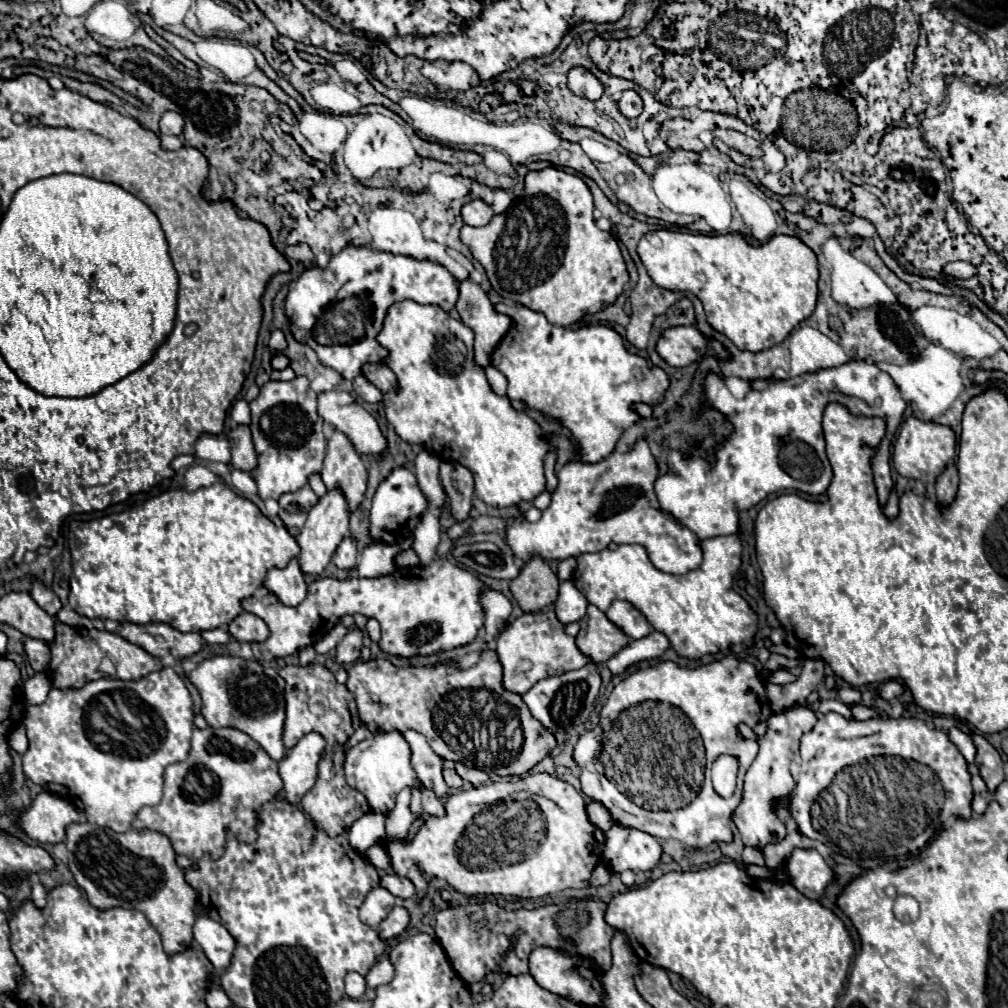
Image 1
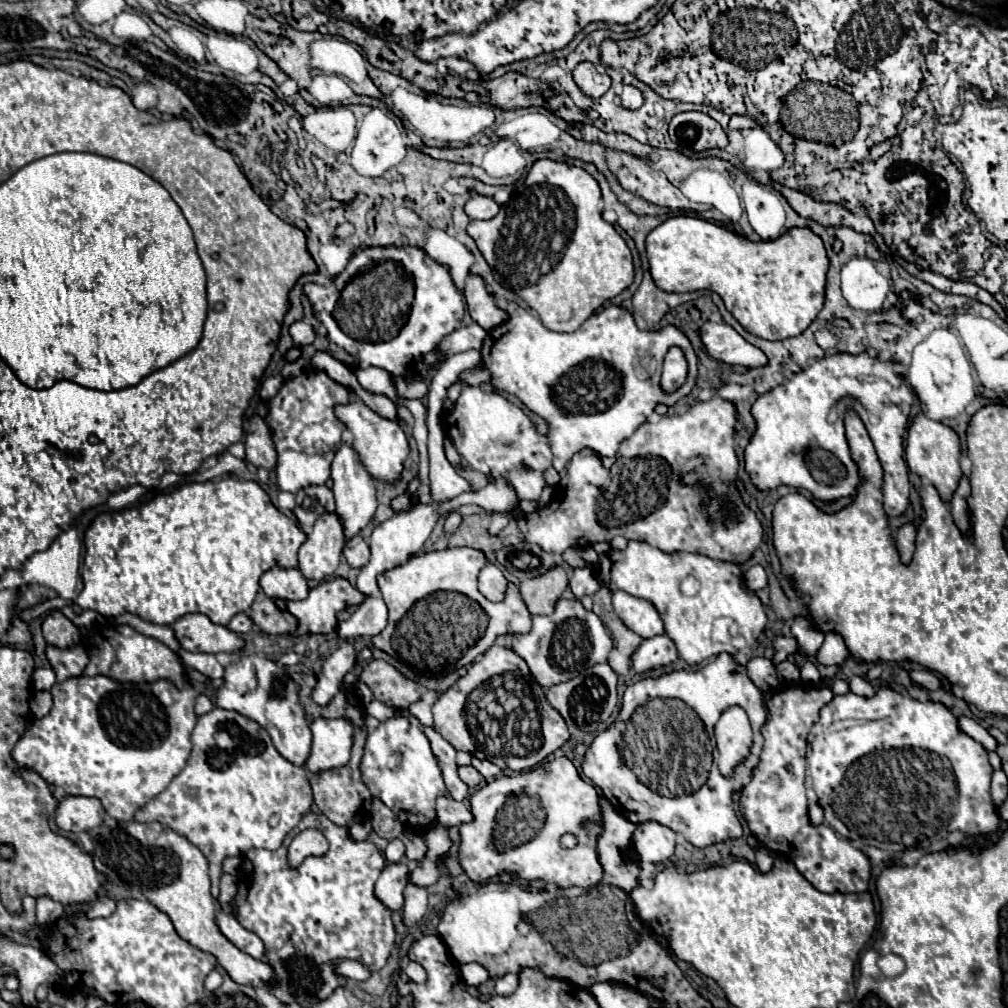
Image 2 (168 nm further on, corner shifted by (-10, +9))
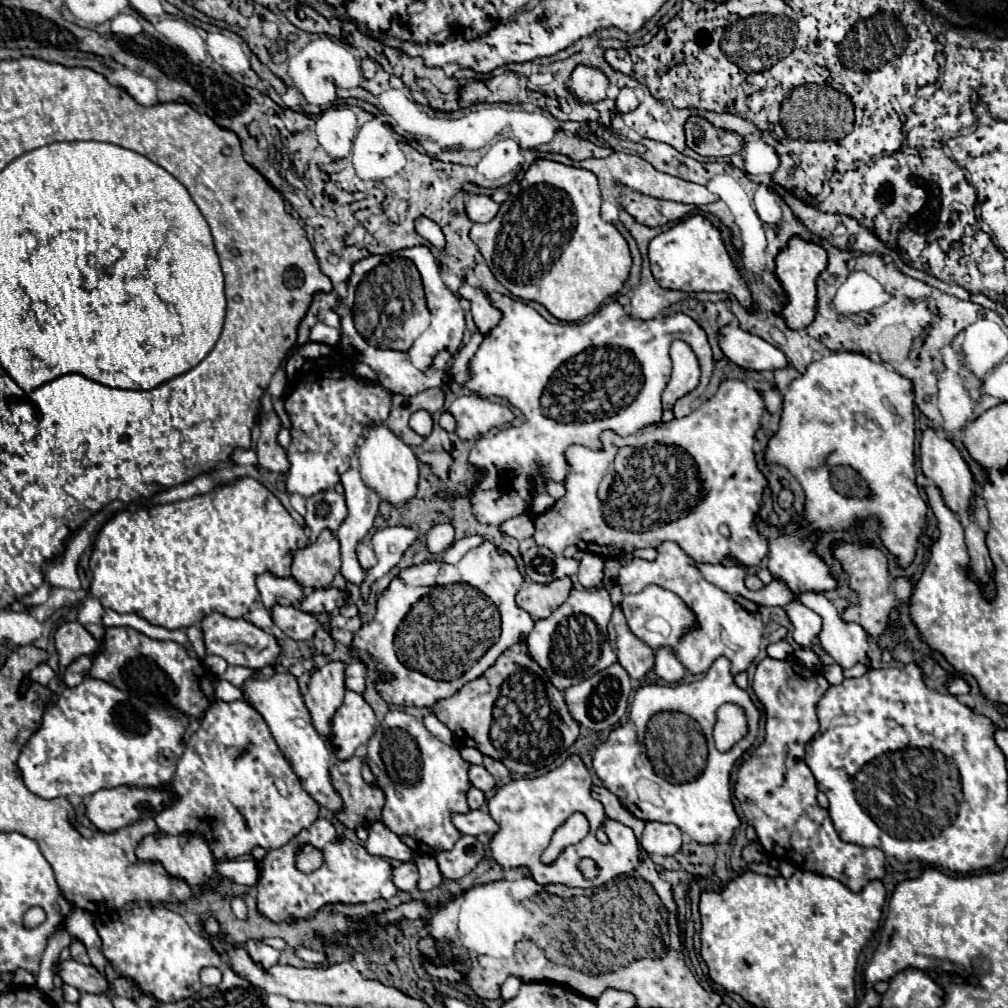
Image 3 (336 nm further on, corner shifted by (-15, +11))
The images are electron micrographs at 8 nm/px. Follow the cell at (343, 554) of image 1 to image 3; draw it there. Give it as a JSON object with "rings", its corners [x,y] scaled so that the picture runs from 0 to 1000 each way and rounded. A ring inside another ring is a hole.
{"rings":[[[362,539],[354,541],[354,555],[356,555],[356,559],[358,559],[360,564],[366,564],[366,563],[370,563],[374,559],[370,545],[366,541],[362,541]]]}

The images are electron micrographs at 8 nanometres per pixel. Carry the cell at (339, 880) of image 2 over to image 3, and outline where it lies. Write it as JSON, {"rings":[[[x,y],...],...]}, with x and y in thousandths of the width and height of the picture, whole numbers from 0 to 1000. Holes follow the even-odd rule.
{"rings":[[[314,813],[309,820],[297,824],[279,842],[269,842],[257,856],[255,874],[255,904],[271,916],[283,916],[293,912],[311,912],[326,896],[368,896],[374,892],[388,892],[394,880],[388,874],[388,858],[382,850],[368,848],[360,838],[338,830],[330,816],[324,813]],[[307,836],[320,844],[322,856],[311,866],[299,866],[293,860],[293,844],[297,838]]]}

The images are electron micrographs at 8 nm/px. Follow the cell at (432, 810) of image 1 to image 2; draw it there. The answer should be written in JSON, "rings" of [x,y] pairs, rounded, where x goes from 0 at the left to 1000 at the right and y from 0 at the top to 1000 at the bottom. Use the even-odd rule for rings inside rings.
{"rings":[[[435,791],[433,805],[435,805],[435,816],[440,820],[454,820],[470,813],[462,797],[454,797],[448,791]]]}

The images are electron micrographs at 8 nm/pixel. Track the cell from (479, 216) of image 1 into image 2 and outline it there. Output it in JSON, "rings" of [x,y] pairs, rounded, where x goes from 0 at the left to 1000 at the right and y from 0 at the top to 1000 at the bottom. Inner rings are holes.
{"rings":[[[470,191],[464,197],[460,209],[466,217],[488,217],[496,209],[496,205],[492,203],[492,199],[488,195],[480,195],[480,193]]]}

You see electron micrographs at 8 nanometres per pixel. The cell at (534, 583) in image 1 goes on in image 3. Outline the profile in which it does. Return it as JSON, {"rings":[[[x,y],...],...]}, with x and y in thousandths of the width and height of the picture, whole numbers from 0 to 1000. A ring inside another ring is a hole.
{"rings":[[[551,574],[547,578],[527,578],[513,588],[513,600],[527,612],[541,614],[559,600],[566,586],[566,574]]]}

